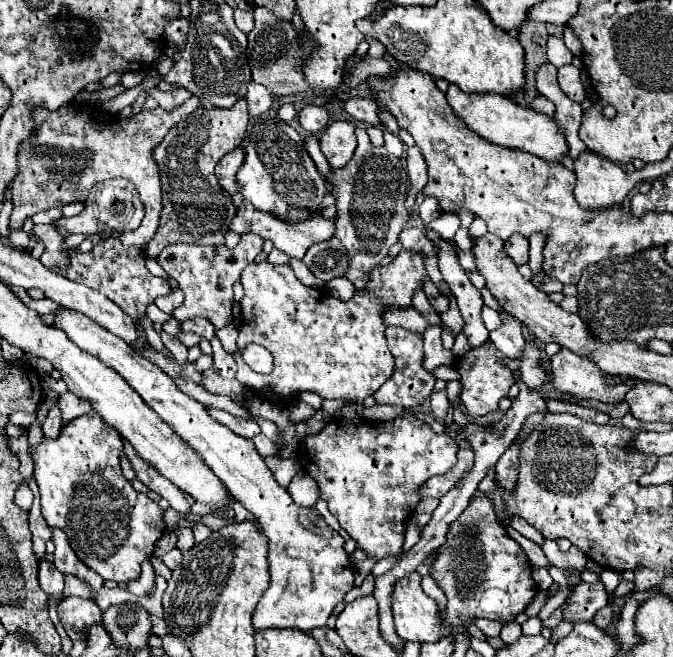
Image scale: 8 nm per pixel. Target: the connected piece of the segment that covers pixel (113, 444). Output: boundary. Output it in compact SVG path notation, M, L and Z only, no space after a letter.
M95 413L81 415L79 419L65 423L59 437L43 437L39 445L29 447L29 455L35 465L33 477L39 485L41 511L45 521L49 527L59 527L67 533L73 551L89 569L99 573L103 579L113 579L117 583L139 577L141 563L153 555L155 541L163 535L165 529L161 507L145 493L135 491L123 477L119 467L121 447L123 443L119 435L115 435L115 429L107 427L107 423L103 423L103 419Z

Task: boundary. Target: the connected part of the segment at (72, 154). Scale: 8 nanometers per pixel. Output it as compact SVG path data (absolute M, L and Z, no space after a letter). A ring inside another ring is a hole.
M197 97L187 99L183 105L173 111L161 107L151 111L141 111L129 121L123 121L117 115L109 115L97 105L83 105L77 101L67 103L55 111L35 109L35 131L29 141L19 147L19 175L11 183L13 193L13 213L11 227L21 227L25 217L31 217L39 211L57 207L59 203L85 201L91 187L105 179L125 177L135 185L141 185L141 201L145 205L145 217L141 221L141 231L123 233L121 241L145 249L153 239L159 223L161 211L161 181L159 171L153 161L153 149L163 141L167 131L199 105Z

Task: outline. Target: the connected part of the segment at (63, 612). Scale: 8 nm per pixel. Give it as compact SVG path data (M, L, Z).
M65 597L59 603L59 619L65 625L71 641L87 639L91 627L101 621L101 609L93 599Z

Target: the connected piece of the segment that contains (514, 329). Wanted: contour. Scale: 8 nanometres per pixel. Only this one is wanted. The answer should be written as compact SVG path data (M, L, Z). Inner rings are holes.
M501 315L503 317L503 325L495 331L489 333L489 339L497 345L497 349L509 357L509 359L519 359L519 355L523 353L525 347L525 339L521 335L521 325L517 319L509 317L509 315Z

